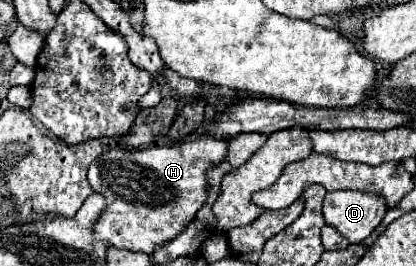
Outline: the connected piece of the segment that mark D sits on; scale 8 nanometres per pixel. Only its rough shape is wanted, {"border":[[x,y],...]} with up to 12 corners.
{"border":[[330,191],[324,219],[362,243],[388,207],[382,197]]}

